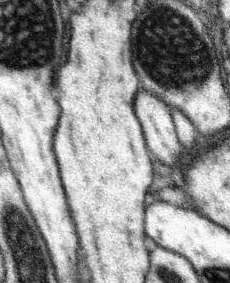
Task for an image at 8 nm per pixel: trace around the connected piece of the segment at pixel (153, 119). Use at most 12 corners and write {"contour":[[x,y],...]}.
{"contour":[[147,91],[134,96],[147,151],[173,165],[183,148],[168,105]]}

